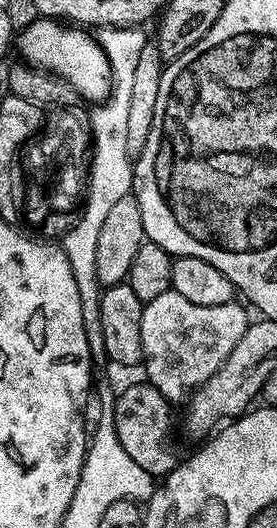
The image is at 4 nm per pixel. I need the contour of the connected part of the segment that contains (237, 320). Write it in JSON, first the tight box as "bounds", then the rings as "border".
{"bounds":[140,291,249,403],"border":[[[174,291],[157,295],[157,299],[146,302],[141,315],[140,341],[143,348],[142,368],[147,368],[146,380],[169,402],[176,403],[182,397],[190,398],[200,385],[206,383],[215,371],[229,358],[241,335],[249,324],[249,317],[239,303],[218,305],[217,307],[201,307],[197,303],[189,303],[189,299],[181,299]]]}

